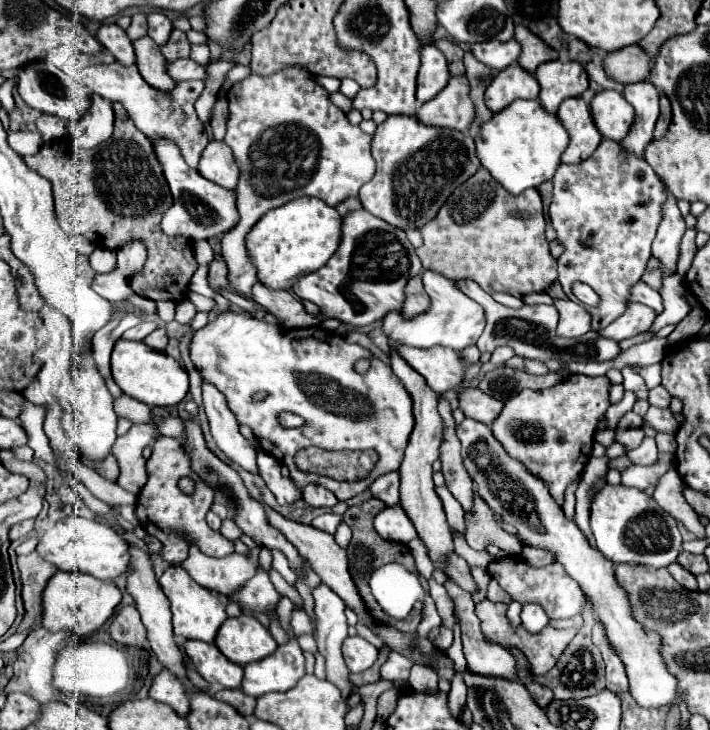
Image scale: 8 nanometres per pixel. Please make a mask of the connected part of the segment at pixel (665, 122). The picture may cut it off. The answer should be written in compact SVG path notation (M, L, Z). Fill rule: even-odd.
M662 94L660 96L660 118L656 122L656 130L654 130L654 138L662 138L670 126L670 120L672 120L672 108L670 108L670 102L668 98Z

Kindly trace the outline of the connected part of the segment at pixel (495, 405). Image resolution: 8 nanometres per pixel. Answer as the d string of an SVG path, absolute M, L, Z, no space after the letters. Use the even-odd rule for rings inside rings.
M460 388L458 390L458 408L464 412L466 418L478 420L482 424L494 422L498 410L502 410L502 402L484 394L480 388Z

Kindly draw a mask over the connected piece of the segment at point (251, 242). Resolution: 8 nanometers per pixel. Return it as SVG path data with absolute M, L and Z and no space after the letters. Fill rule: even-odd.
M302 196L264 214L246 238L250 258L258 266L258 280L274 290L290 290L302 276L324 266L342 240L342 216L314 196Z

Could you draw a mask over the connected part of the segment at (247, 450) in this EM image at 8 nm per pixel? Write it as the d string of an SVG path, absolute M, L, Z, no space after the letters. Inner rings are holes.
M206 382L202 384L202 394L204 394L204 410L210 422L210 432L218 448L244 470L258 474L256 448L252 448L246 442L246 438L238 432L238 422L234 414L230 414L230 408L226 406L226 400L222 398L222 394Z

